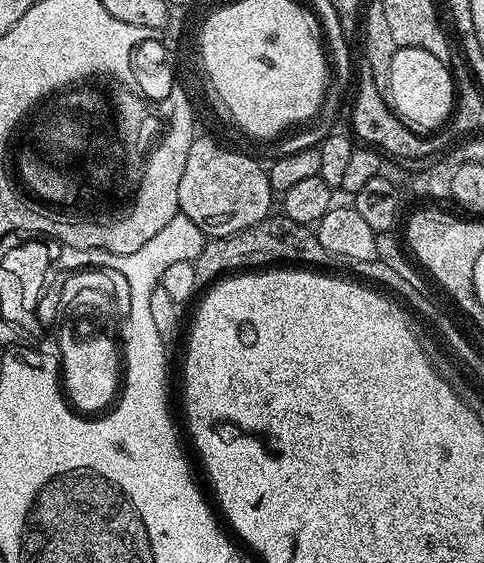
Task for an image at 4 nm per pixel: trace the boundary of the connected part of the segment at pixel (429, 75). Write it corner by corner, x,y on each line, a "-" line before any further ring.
398,47
392,55
391,81
393,98
390,103
395,113
407,125
418,131
438,129
451,120
456,104
456,80
450,74
451,66
436,59
423,49

